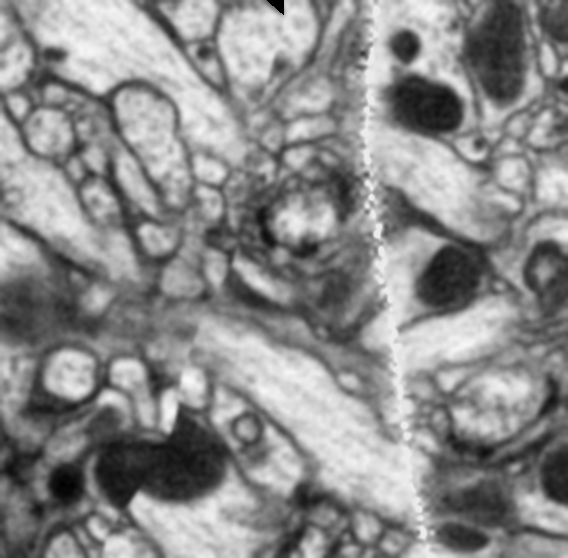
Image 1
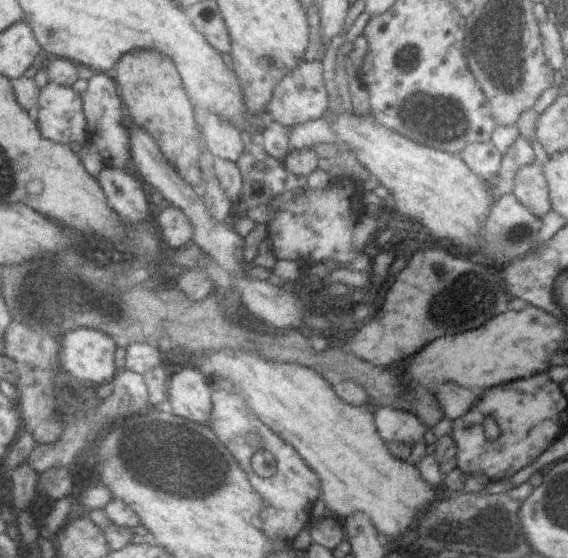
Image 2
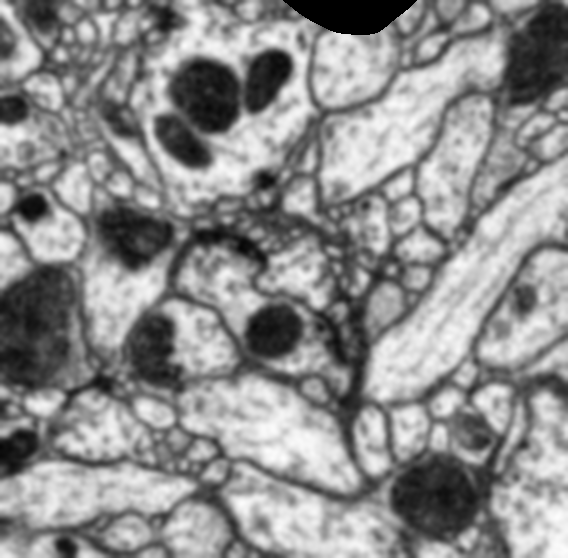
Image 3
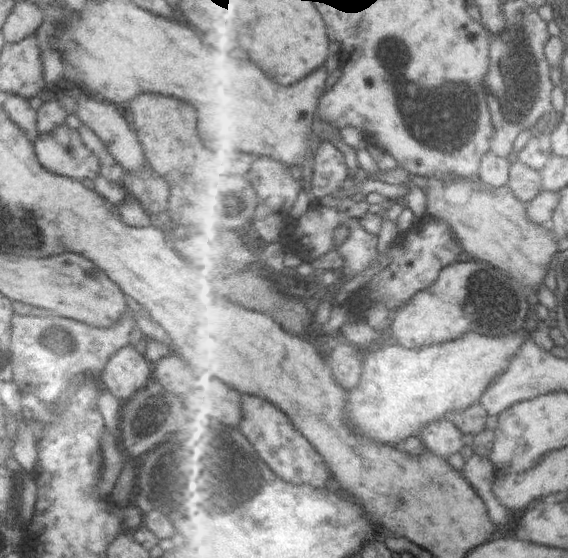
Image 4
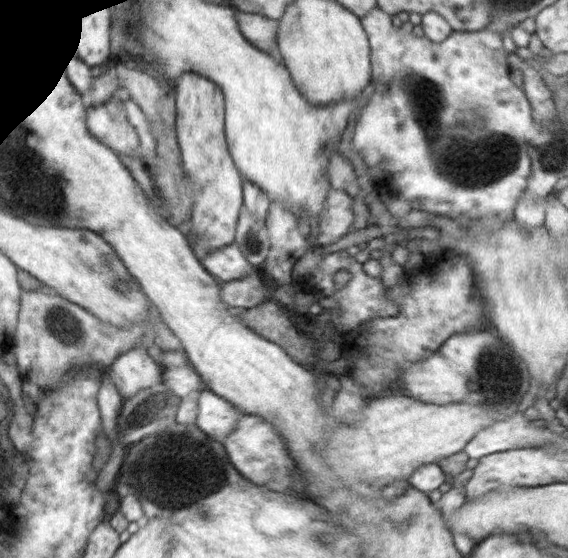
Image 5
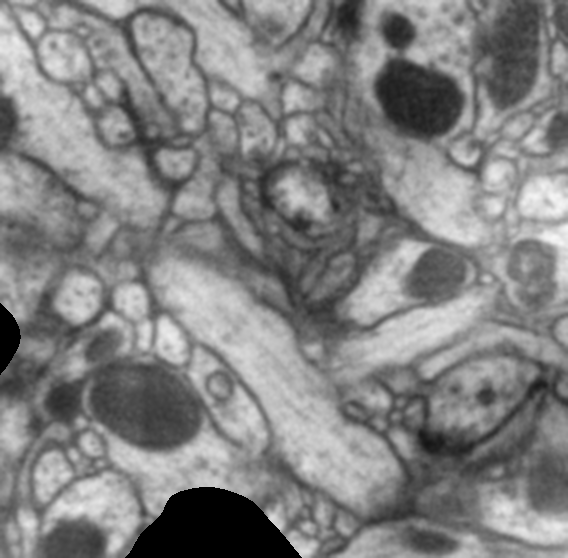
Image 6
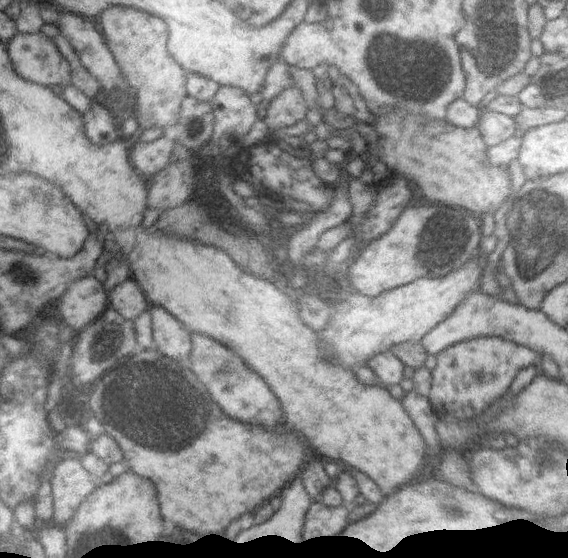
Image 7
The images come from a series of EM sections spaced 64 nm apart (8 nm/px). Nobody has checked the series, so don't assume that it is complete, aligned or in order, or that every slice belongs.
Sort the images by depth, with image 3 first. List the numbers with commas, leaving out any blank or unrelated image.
3, 5, 4, 7, 6, 1, 2

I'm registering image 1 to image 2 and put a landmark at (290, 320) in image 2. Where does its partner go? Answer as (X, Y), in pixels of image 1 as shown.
(293, 305)

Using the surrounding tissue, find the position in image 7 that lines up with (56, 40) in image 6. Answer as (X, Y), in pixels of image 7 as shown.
(29, 42)

